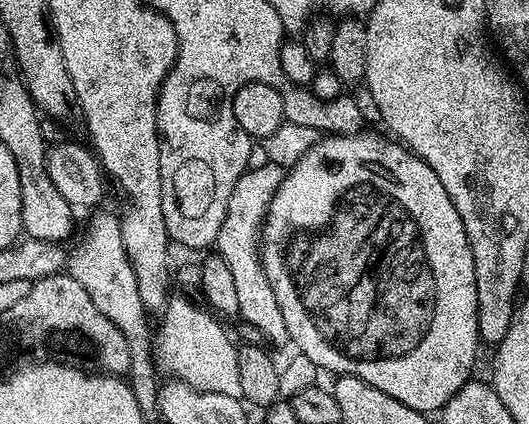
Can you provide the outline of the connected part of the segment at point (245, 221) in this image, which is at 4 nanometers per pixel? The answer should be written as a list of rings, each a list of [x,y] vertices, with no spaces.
[[[270,161],[262,162],[262,165],[255,165],[246,170],[237,180],[236,185],[232,188],[232,195],[228,198],[228,207],[225,210],[224,222],[221,223],[220,230],[217,231],[217,238],[214,246],[217,255],[224,258],[228,263],[228,270],[232,273],[235,281],[236,302],[239,303],[240,310],[238,316],[247,324],[250,324],[255,331],[274,344],[289,343],[287,327],[284,326],[284,316],[280,311],[280,306],[276,303],[276,294],[272,291],[272,286],[268,283],[267,275],[264,274],[260,253],[261,226],[266,217],[268,206],[271,204],[272,197],[275,196],[276,190],[282,185],[286,170],[276,163]]]

